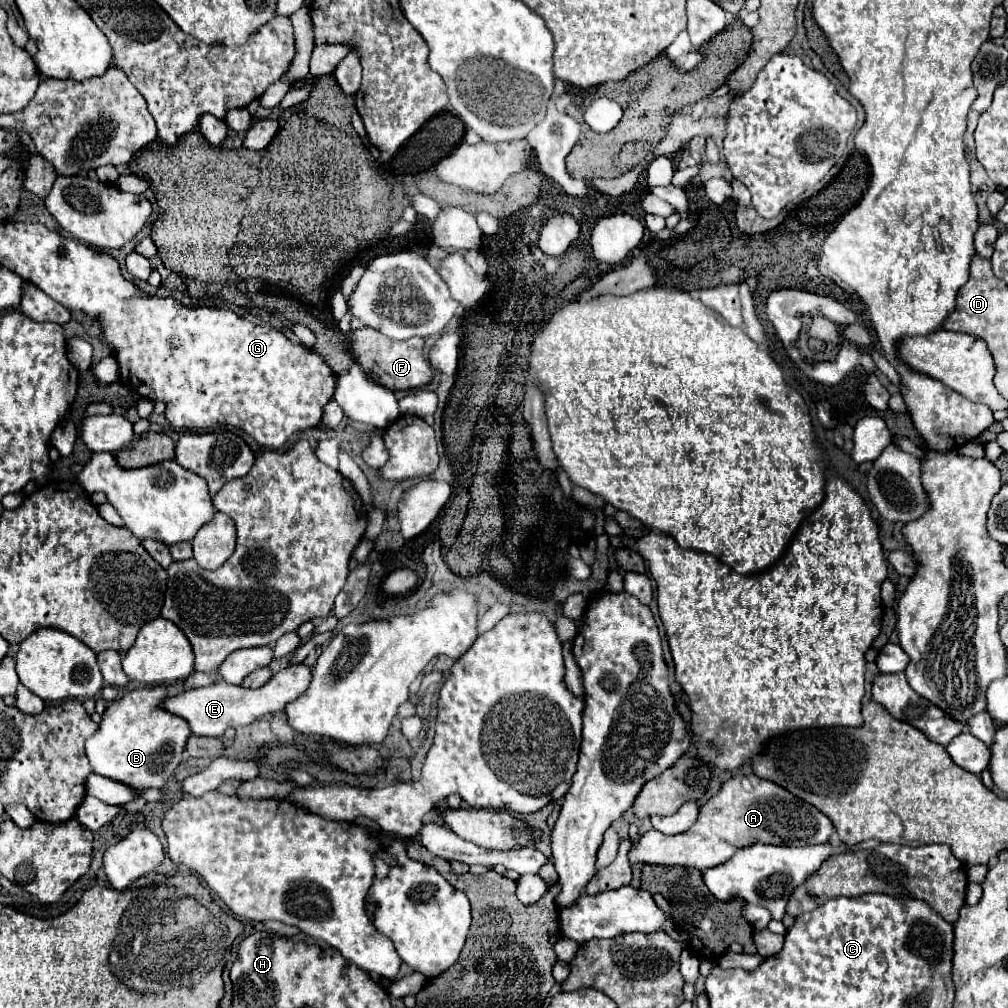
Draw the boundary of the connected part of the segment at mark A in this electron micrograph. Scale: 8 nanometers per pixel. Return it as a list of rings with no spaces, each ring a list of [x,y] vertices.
[[[737,774],[729,778],[721,790],[699,808],[697,822],[687,832],[667,836],[657,830],[649,830],[637,844],[631,846],[629,862],[631,866],[655,864],[707,870],[727,862],[735,850],[751,844],[815,846],[827,842],[831,834],[831,820],[815,806],[799,800],[769,780],[757,778],[755,774]]]

